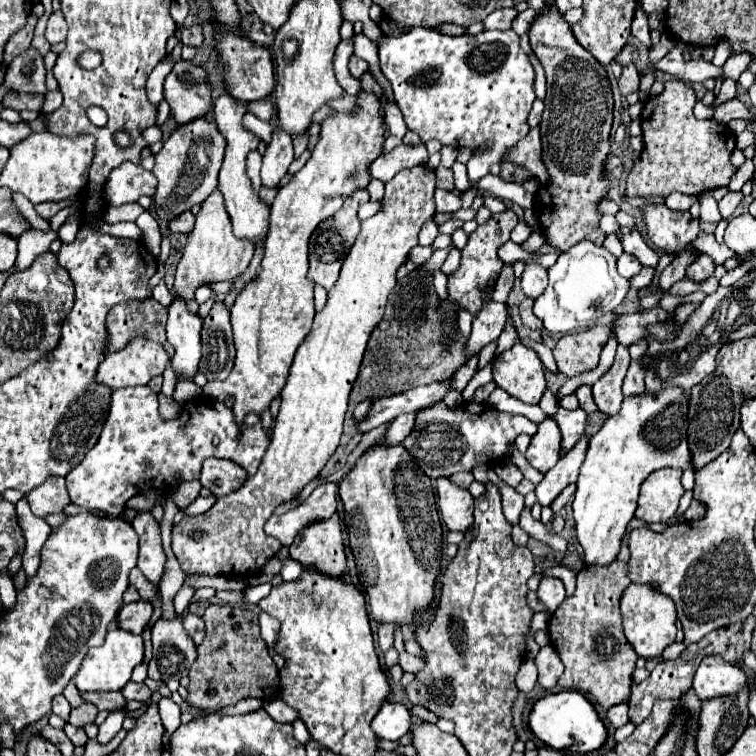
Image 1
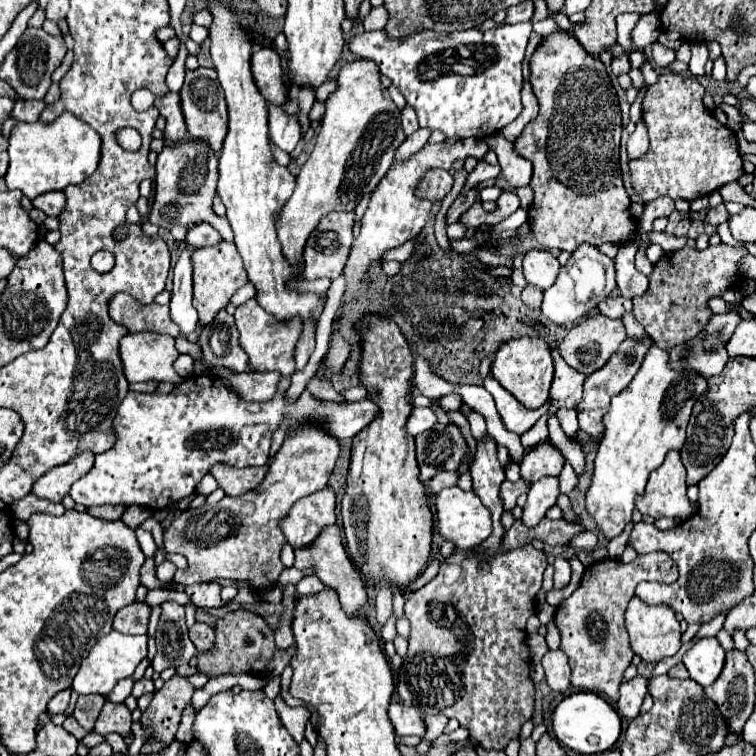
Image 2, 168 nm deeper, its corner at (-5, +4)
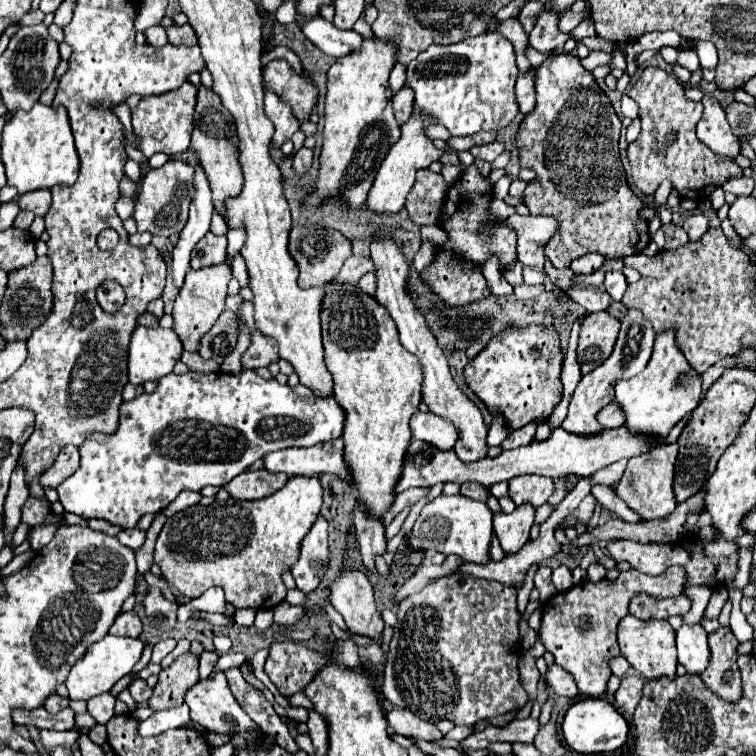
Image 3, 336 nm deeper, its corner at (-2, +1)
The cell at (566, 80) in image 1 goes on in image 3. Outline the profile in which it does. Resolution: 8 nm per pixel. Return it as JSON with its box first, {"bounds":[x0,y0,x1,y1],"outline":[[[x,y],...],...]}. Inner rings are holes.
{"bounds":[515,52,649,268],"outline":[[[553,52],[541,66],[535,68],[535,94],[535,110],[523,118],[517,130],[515,148],[519,150],[519,166],[537,172],[523,192],[523,204],[529,208],[531,216],[553,216],[559,224],[551,242],[545,244],[545,256],[557,268],[565,268],[571,260],[581,258],[587,252],[599,252],[605,258],[639,254],[649,244],[649,226],[639,216],[639,210],[645,204],[627,186],[617,146],[621,122],[609,98],[599,88],[593,74],[583,68],[581,60],[565,52]]]}

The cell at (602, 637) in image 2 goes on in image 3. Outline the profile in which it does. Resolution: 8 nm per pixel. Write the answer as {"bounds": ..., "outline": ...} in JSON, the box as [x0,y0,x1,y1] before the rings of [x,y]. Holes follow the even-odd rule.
{"bounds":[539,566,683,698],"outline":[[[671,566],[663,574],[649,576],[631,568],[621,572],[617,580],[603,578],[599,582],[583,580],[577,586],[559,592],[543,606],[543,620],[539,628],[541,642],[555,656],[555,664],[563,666],[579,688],[579,694],[601,698],[607,692],[607,682],[611,678],[609,660],[621,656],[617,644],[617,624],[629,612],[629,600],[633,594],[647,592],[655,598],[667,598],[681,592],[683,568]]]}

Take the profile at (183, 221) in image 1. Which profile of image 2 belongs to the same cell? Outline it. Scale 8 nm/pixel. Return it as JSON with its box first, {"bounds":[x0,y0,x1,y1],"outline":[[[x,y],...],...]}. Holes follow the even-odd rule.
{"bounds":[186,223,222,247],"outline":[[[198,223],[194,227],[188,229],[186,235],[186,243],[192,247],[210,247],[210,245],[218,245],[222,241],[222,237],[218,235],[218,231],[210,225],[210,223]]]}

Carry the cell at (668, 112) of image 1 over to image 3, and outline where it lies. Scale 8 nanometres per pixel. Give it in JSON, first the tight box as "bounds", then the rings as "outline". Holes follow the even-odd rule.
{"bounds":[627,66,743,202],"outline":[[[647,66],[637,84],[629,90],[629,96],[639,104],[641,134],[627,148],[627,156],[633,170],[633,182],[643,194],[651,196],[663,180],[669,180],[673,190],[683,198],[705,202],[715,188],[721,188],[731,178],[743,176],[743,170],[731,158],[715,154],[697,140],[695,126],[703,114],[703,106],[685,98],[685,86],[675,76],[661,68]]]}

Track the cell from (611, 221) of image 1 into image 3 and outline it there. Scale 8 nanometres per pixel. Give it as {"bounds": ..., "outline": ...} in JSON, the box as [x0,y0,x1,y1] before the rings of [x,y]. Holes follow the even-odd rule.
{"bounds":[603,270,629,300],"outline":[[[609,270],[607,276],[605,276],[605,284],[603,286],[605,286],[607,294],[613,300],[621,300],[625,290],[627,290],[627,286],[629,286],[629,282],[627,282],[627,278],[625,278],[625,274],[621,270]]]}

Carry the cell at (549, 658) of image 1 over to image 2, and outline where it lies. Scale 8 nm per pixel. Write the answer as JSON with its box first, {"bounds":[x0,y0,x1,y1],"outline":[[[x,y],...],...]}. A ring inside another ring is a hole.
{"bounds":[542,649,570,693],"outline":[[[556,649],[556,651],[548,651],[542,657],[542,667],[546,673],[546,681],[554,691],[564,693],[570,685],[570,665],[568,665],[568,657],[564,651]]]}

